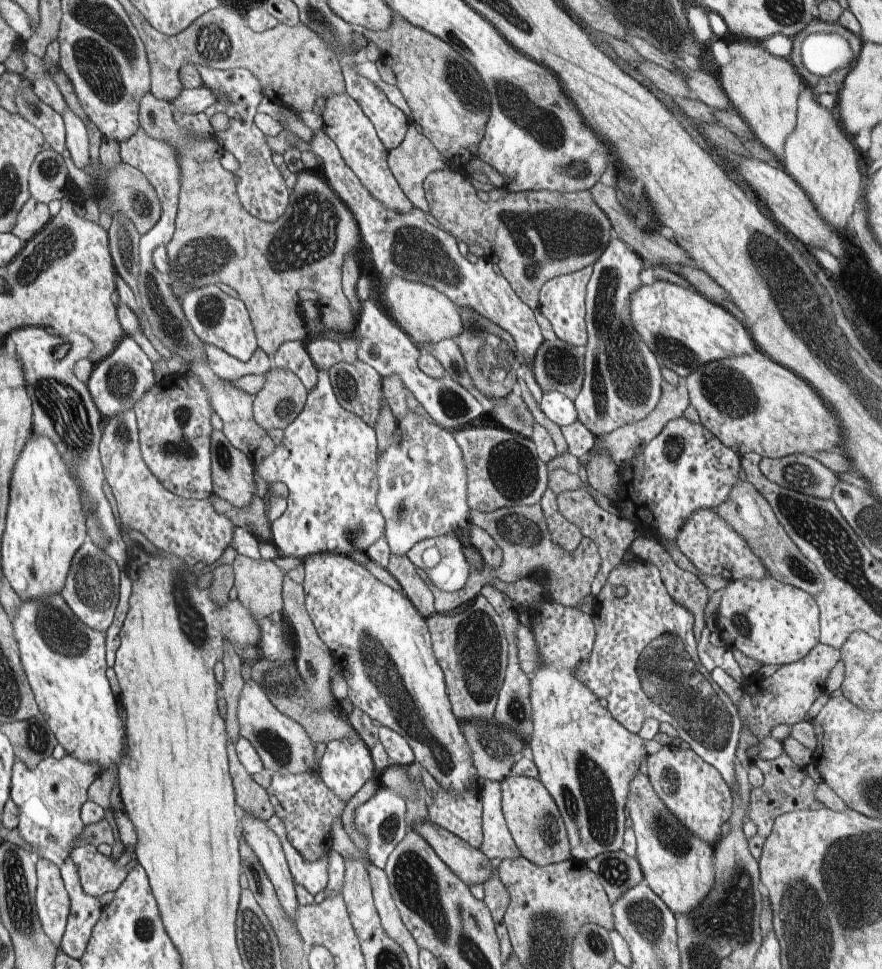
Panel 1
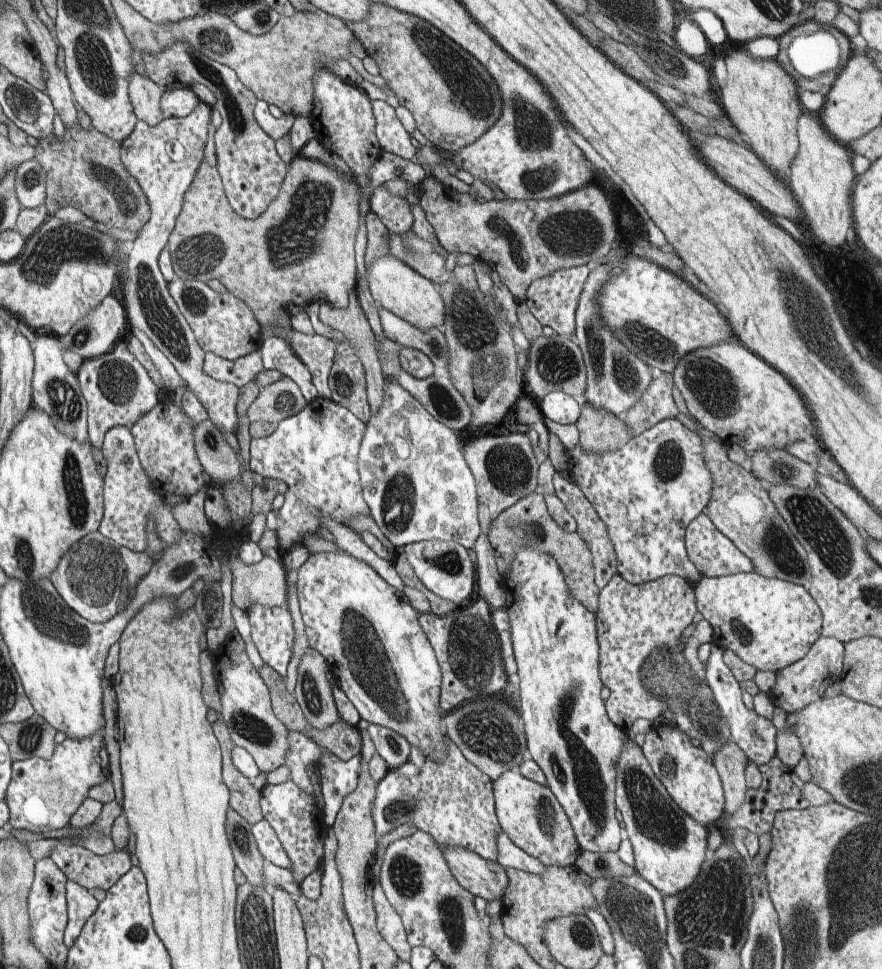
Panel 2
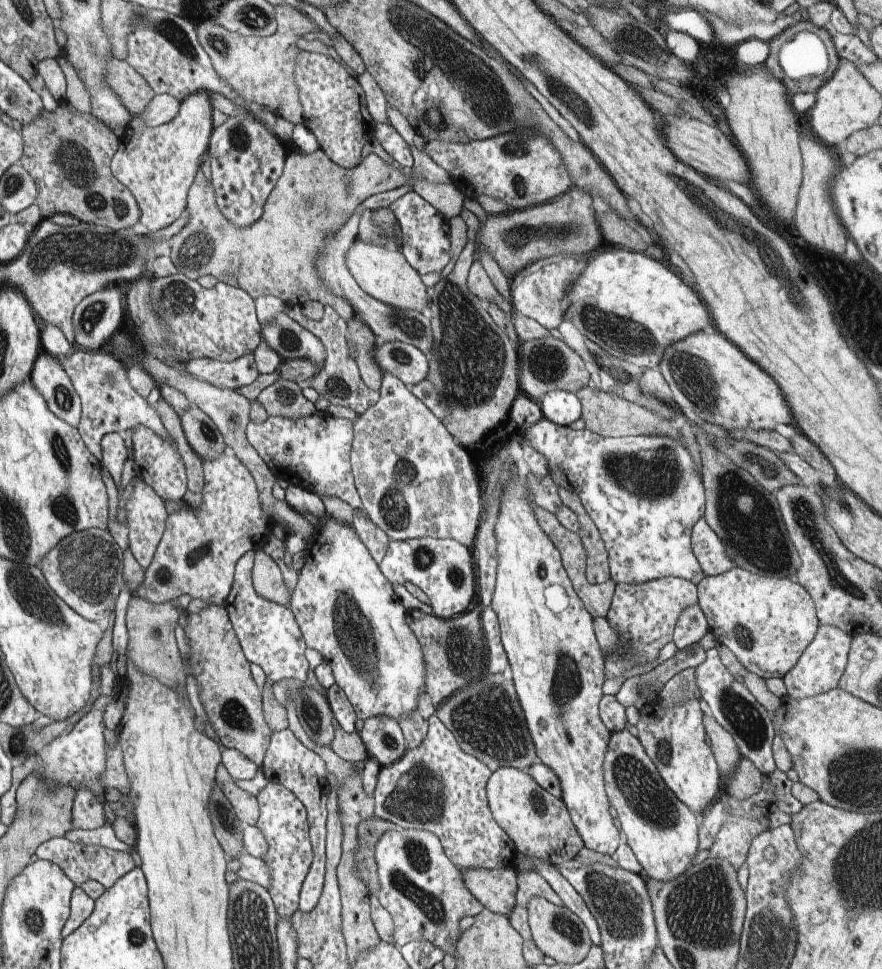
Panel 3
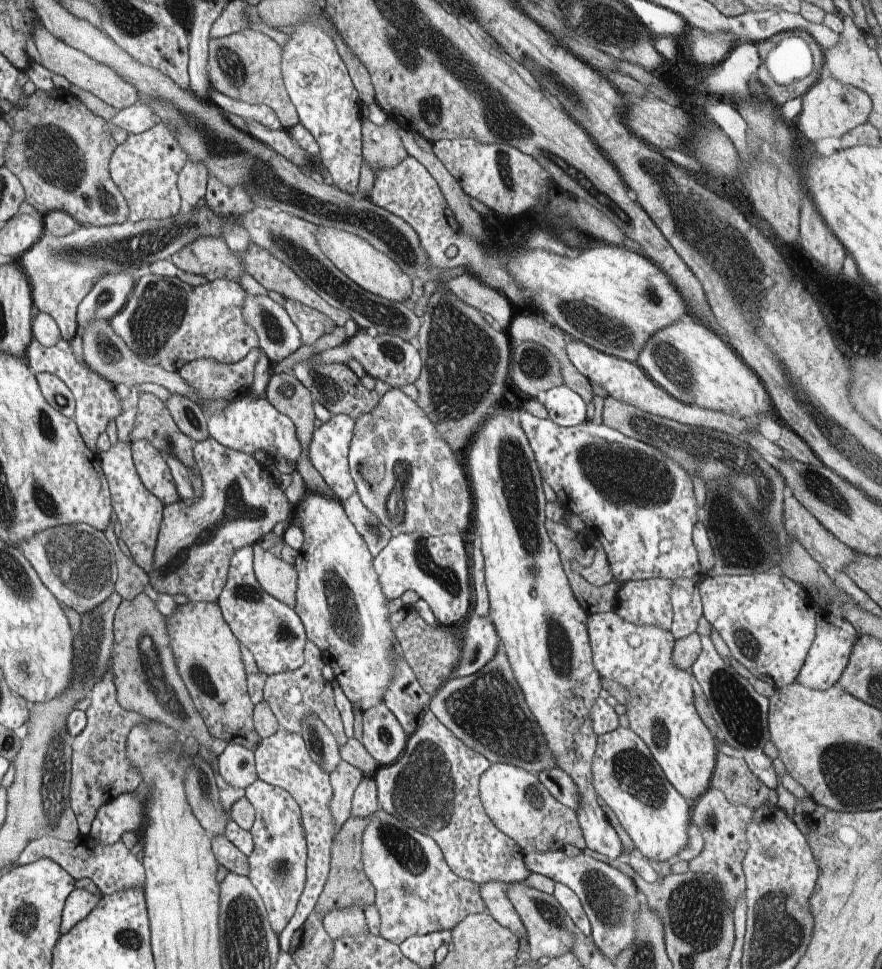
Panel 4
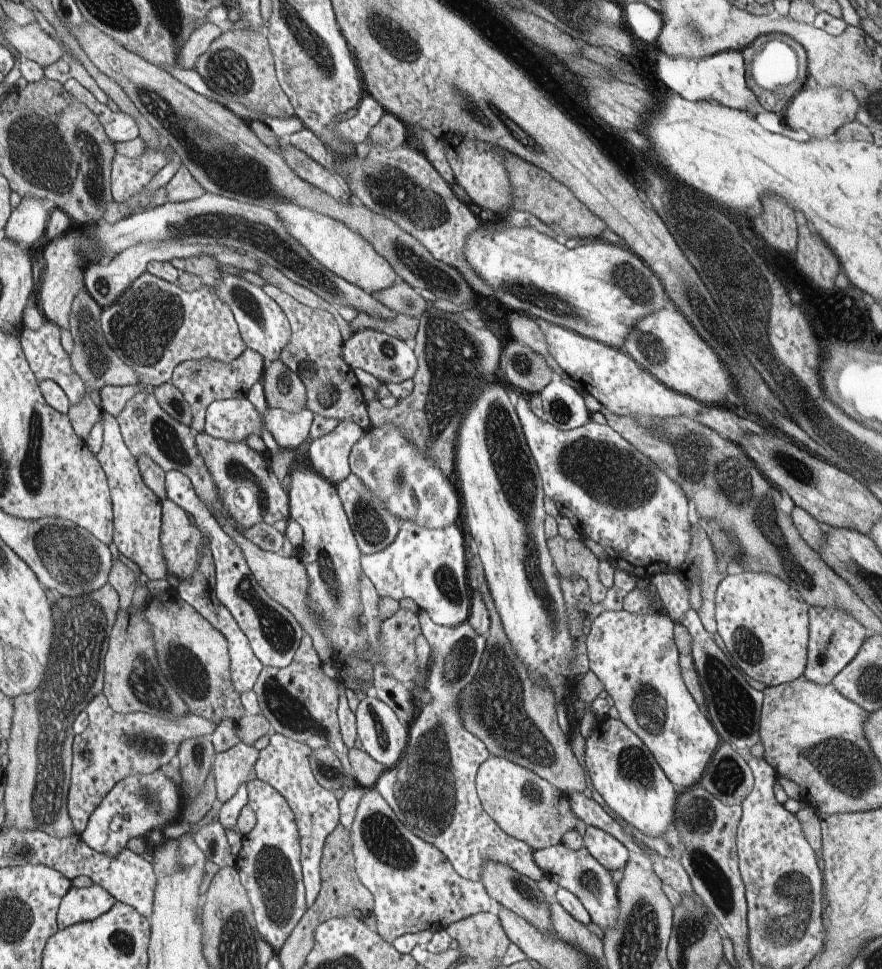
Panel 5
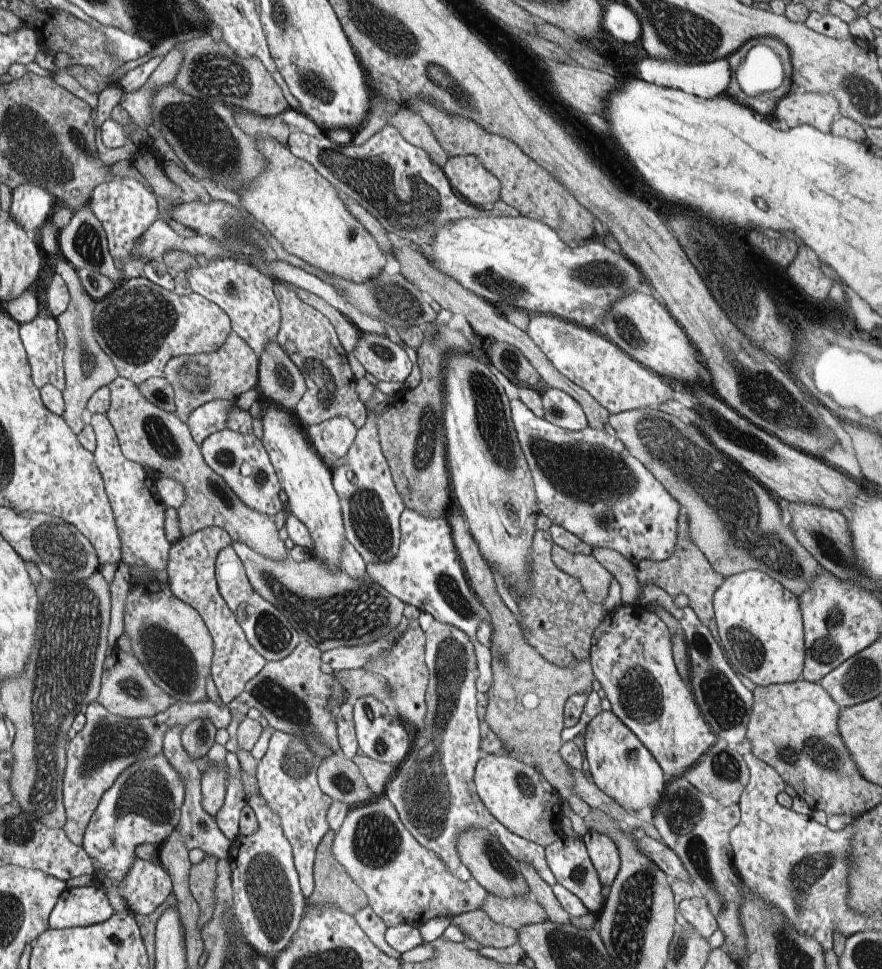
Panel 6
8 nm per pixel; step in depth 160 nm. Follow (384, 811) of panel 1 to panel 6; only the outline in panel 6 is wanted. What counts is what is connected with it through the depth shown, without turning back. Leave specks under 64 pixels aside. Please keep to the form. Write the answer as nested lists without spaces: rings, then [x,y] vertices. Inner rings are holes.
[[[421,612],[417,621],[425,634],[425,663],[429,668],[425,725],[419,733],[412,734],[414,749],[402,760],[398,770],[395,769],[396,774],[386,783],[383,794],[394,805],[402,824],[412,836],[438,855],[447,869],[460,880],[467,881],[473,876],[459,857],[459,836],[465,831],[485,829],[502,843],[510,856],[520,863],[531,865],[538,876],[553,887],[557,880],[548,868],[545,848],[511,833],[490,814],[478,796],[473,776],[483,750],[477,715],[478,670],[470,638],[455,626],[439,623],[430,613]]]

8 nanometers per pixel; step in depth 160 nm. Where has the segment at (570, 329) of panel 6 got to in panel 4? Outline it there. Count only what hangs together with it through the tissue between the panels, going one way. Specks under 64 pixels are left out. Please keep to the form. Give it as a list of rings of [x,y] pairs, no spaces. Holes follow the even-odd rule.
[[[572,338],[567,341],[567,355],[570,362],[576,366],[578,372],[582,373],[590,382],[596,382],[604,386],[611,397],[631,404],[653,415],[660,415],[685,425],[693,427],[704,427],[715,431],[722,431],[730,436],[743,437],[750,430],[748,422],[734,418],[718,411],[711,411],[689,405],[676,400],[668,394],[660,385],[657,385],[636,362],[631,363],[618,357],[607,355],[599,350],[593,349],[586,343]]]

